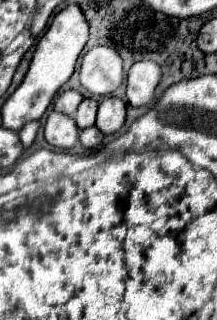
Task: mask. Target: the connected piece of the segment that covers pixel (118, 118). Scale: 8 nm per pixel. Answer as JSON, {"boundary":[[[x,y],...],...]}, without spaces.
{"boundary":[[[107,97],[101,105],[99,105],[99,111],[97,111],[97,127],[105,133],[105,135],[111,135],[111,133],[117,133],[123,123],[125,123],[125,101],[121,101],[119,97]]]}

